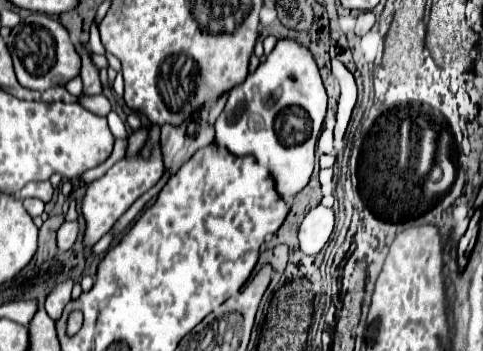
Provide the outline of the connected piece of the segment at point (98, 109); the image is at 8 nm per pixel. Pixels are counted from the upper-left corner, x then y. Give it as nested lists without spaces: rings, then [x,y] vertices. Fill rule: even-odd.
[[[81,95],[81,99],[77,101],[83,109],[91,111],[91,113],[97,113],[97,115],[107,115],[111,111],[111,103],[105,95],[93,95],[93,97],[87,97],[87,95]]]

